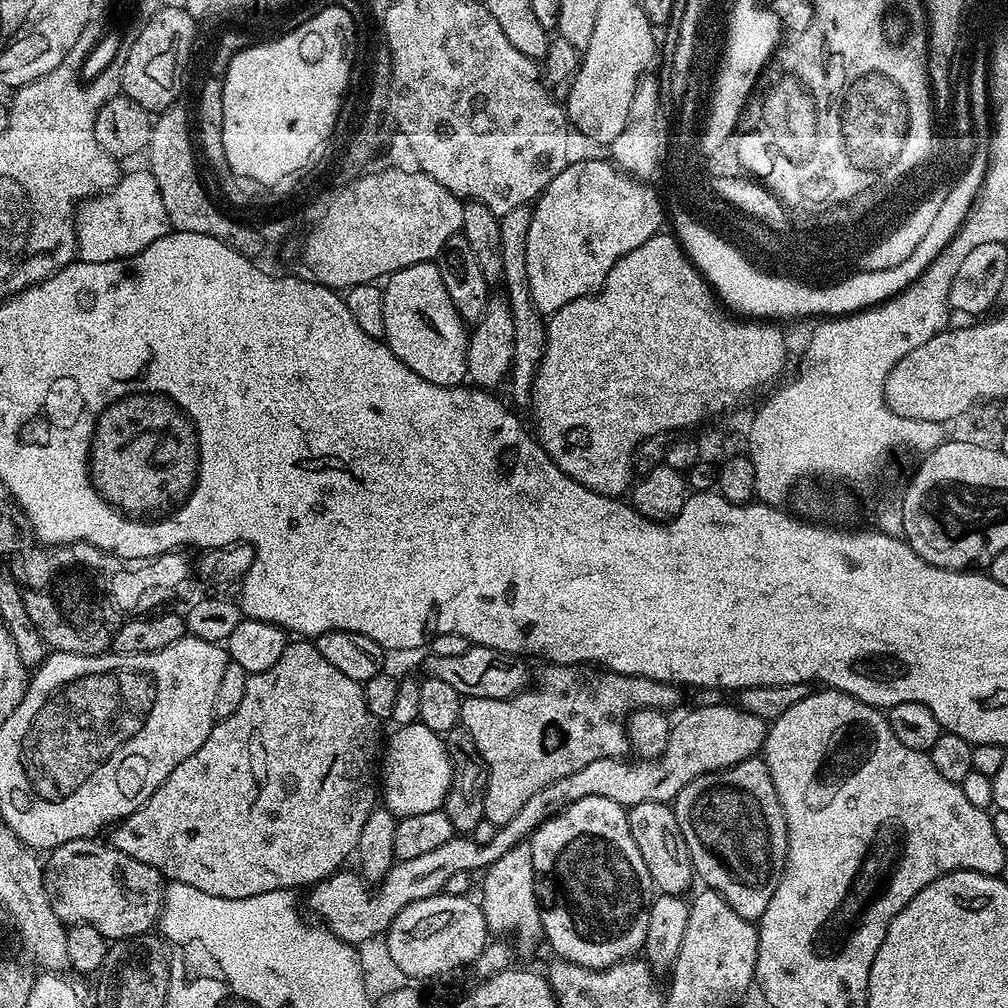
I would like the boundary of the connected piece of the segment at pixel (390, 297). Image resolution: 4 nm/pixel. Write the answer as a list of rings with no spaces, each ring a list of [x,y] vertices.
[[[429,262],[406,266],[392,273],[383,285],[384,309],[386,310],[386,330],[384,340],[388,349],[400,359],[418,378],[431,384],[454,388],[465,383],[468,367],[466,366],[466,350],[468,349],[469,329],[458,314],[454,302],[450,302],[450,294],[446,294],[446,282],[442,282],[439,263]]]

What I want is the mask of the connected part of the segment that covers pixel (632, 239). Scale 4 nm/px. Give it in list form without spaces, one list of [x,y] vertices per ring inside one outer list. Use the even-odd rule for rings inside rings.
[[[573,159],[558,175],[544,187],[543,192],[536,197],[532,208],[532,221],[530,222],[530,234],[526,238],[526,278],[530,278],[530,294],[534,294],[534,302],[538,310],[545,314],[551,314],[562,310],[570,302],[574,302],[583,296],[590,296],[600,291],[608,280],[612,267],[621,260],[630,250],[638,250],[642,242],[646,242],[657,232],[661,231],[666,220],[666,208],[662,203],[662,196],[651,184],[636,179],[635,176],[623,172],[617,168],[611,159],[605,160],[576,160]]]

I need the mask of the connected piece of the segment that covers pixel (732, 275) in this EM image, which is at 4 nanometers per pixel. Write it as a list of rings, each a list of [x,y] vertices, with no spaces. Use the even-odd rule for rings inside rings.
[[[987,147],[980,148],[972,156],[968,169],[956,180],[956,185],[949,187],[948,204],[943,204],[940,216],[936,216],[936,224],[931,224],[931,232],[924,238],[920,251],[915,256],[904,259],[901,268],[892,272],[876,272],[873,276],[856,276],[856,280],[848,280],[848,284],[840,284],[840,288],[828,288],[828,292],[812,292],[809,288],[800,288],[800,284],[788,284],[788,280],[772,280],[772,276],[760,276],[760,272],[752,272],[752,267],[740,260],[740,256],[720,242],[711,233],[697,230],[686,246],[688,259],[695,264],[705,280],[712,285],[717,296],[733,313],[744,318],[763,318],[768,322],[784,322],[791,316],[816,316],[815,318],[831,318],[847,316],[854,312],[863,312],[875,304],[882,304],[892,296],[897,296],[906,286],[914,283],[938,258],[938,254],[958,234],[964,225],[968,213],[972,211],[976,197],[980,195],[980,187],[988,169]]]

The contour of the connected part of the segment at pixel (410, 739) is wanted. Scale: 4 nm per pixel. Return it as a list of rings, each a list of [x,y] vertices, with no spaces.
[[[419,722],[402,724],[382,748],[382,804],[393,816],[441,810],[452,785],[452,763],[441,733]]]

